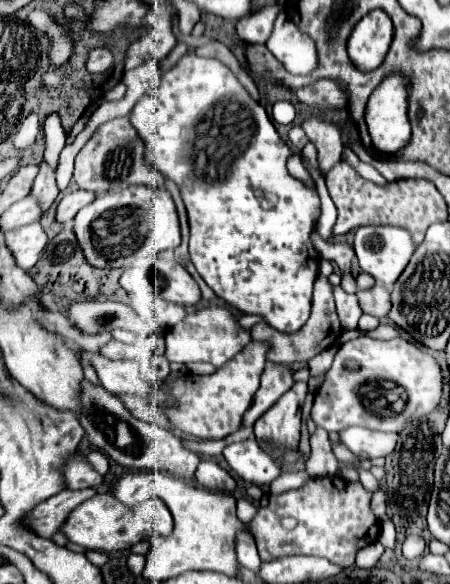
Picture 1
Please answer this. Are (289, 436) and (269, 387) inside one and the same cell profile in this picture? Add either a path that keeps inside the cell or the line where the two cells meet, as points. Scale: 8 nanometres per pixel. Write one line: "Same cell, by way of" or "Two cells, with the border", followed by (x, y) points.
Two cells, with the border (253, 428), (254, 424), (290, 390), (295, 382)

